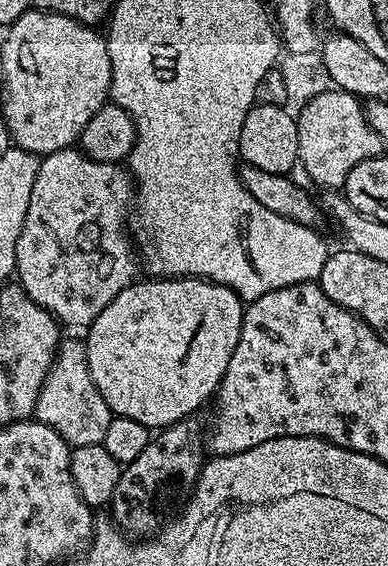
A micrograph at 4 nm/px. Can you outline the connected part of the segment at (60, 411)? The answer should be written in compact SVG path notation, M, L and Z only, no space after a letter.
M61 341L60 350L56 354L54 364L42 384L40 395L36 401L35 421L54 428L54 432L58 432L58 436L62 436L62 440L66 440L69 447L75 448L86 444L103 443L106 436L106 428L110 428L110 420L113 416L111 408L106 404L106 400L102 400L102 392L98 392L94 380L90 376L90 364L86 360L86 348L83 341Z

